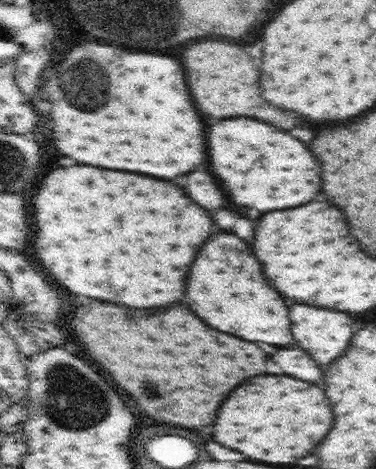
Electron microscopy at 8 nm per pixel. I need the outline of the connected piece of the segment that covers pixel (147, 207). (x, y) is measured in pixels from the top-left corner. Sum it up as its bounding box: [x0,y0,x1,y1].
[34,165,216,309]

